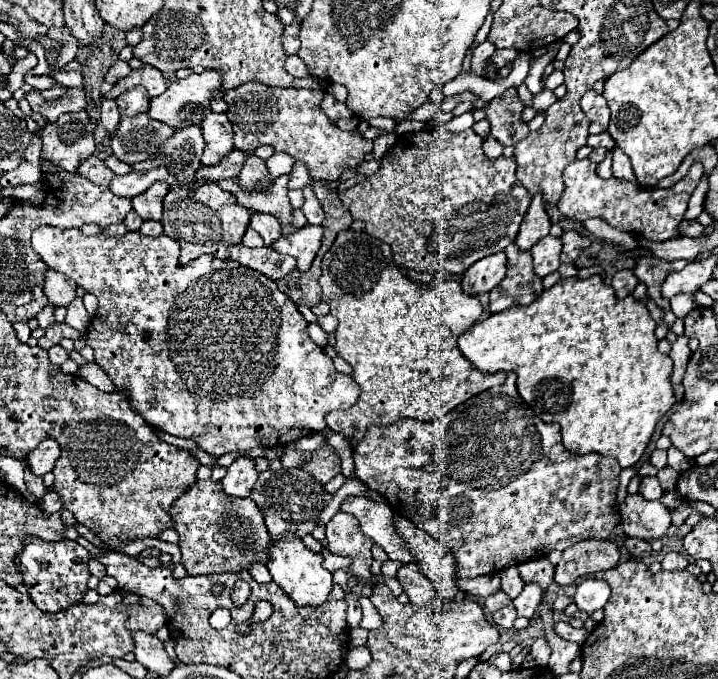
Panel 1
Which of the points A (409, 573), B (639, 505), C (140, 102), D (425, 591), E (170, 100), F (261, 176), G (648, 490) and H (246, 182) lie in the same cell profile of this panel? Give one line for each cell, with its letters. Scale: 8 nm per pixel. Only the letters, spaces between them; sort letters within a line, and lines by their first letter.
A D
B
C
E
F H
G

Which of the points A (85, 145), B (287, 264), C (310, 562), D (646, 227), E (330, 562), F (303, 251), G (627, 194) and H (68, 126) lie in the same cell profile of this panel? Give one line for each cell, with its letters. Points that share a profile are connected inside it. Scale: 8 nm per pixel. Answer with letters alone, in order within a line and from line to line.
A H
B
C
D G
E
F

